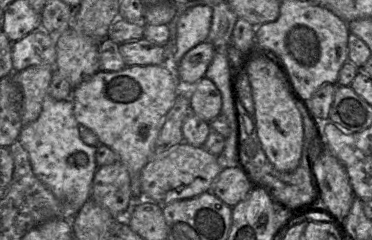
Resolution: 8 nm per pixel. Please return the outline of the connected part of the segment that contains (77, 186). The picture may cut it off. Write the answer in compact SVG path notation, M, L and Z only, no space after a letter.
M47 94L42 111L34 122L24 125L18 137L28 152L35 176L63 205L63 217L73 219L84 203L91 198L94 174L98 169L96 146L85 144L79 135L71 99L56 100Z

